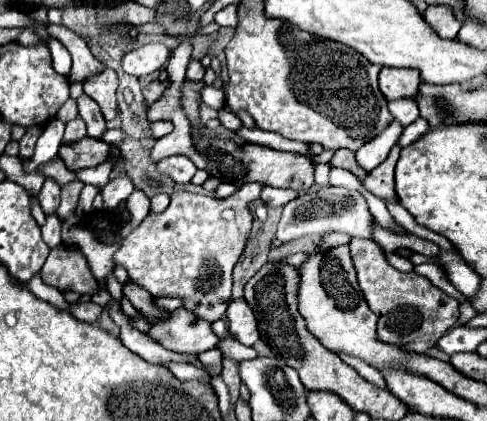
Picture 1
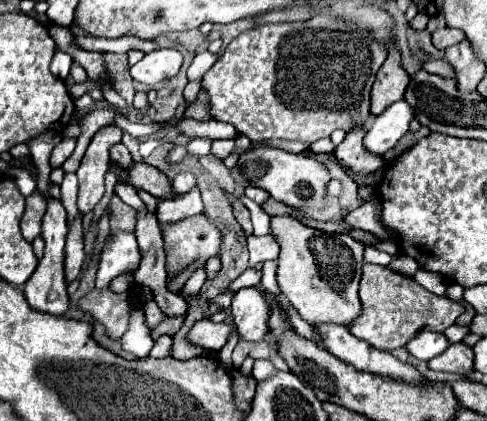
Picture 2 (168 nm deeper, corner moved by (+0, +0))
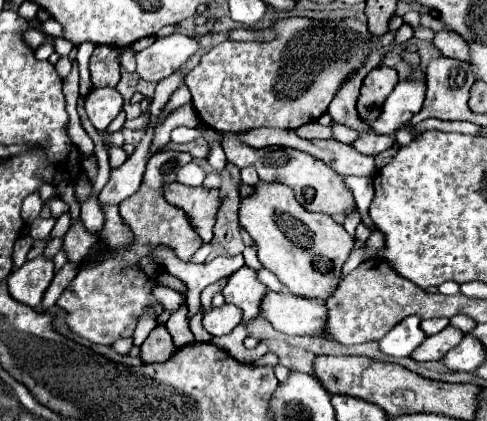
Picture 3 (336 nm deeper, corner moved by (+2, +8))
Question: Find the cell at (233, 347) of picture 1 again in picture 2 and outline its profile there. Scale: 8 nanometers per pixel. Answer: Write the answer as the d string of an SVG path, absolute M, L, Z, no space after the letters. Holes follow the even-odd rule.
M256 360L256 380L264 380L274 374L274 366L270 360Z

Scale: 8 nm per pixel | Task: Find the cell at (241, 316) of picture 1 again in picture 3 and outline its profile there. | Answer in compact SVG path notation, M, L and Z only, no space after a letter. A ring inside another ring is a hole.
M242 266L234 274L228 276L228 282L222 290L224 300L228 304L238 306L244 312L244 320L252 320L260 312L260 296L264 296L268 288L258 280L256 272Z

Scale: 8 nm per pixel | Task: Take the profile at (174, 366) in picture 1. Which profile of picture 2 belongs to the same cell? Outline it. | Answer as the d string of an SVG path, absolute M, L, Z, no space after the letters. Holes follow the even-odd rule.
M142 302L130 312L130 324L122 336L122 346L126 352L134 354L136 358L148 358L150 356L154 340L150 336L150 328L146 324Z

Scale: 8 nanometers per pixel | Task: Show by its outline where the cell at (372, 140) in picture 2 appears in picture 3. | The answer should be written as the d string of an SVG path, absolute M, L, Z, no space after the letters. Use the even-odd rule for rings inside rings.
M406 78L398 82L394 92L386 98L382 114L372 124L376 134L394 134L396 128L408 124L410 118L422 108L426 94L426 82L416 78Z

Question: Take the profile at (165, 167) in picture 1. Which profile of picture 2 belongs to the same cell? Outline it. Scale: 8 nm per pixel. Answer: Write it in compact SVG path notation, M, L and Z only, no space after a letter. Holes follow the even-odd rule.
M180 172L180 174L174 178L174 182L172 182L172 190L174 190L176 194L188 192L188 190L194 188L194 186L196 186L196 178L194 178L194 174L190 174L190 172Z

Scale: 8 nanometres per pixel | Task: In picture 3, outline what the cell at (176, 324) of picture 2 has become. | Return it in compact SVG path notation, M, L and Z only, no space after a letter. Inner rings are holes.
M160 326L160 328L154 328L150 336L144 340L138 356L144 364L148 364L148 362L166 362L166 358L170 358L174 352L176 352L176 346L168 330Z

